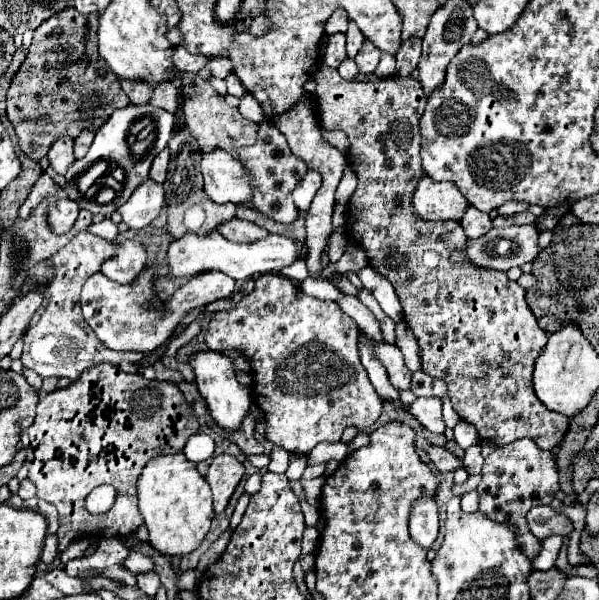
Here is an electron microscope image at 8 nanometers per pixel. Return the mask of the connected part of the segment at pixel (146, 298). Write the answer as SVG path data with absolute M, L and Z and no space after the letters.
M152 262L136 276L134 282L128 282L128 284L118 284L106 278L102 272L92 274L82 288L82 314L88 326L98 336L98 340L110 350L152 352L170 338L172 330L182 322L182 318L192 308L206 306L214 300L230 298L234 294L234 288L236 284L230 276L222 272L204 272L204 274L194 276L180 290L176 290L170 296L170 300L162 304L162 308L156 308L150 302L160 296L162 288L158 286L158 262Z

